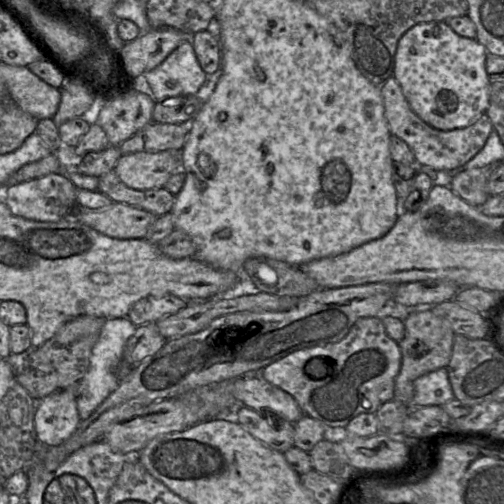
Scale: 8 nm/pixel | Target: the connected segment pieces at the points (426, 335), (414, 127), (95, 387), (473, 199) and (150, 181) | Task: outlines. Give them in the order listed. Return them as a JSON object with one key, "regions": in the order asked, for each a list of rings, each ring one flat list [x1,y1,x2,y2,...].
{"regions":[[[409,307,412,312,403,321,404,338,399,342,401,350,401,367,395,379,394,399,409,407,413,405,414,382,417,378,440,368,447,368,453,349,454,332,450,323,435,315,431,307]],[[393,76,382,84,380,91,391,135,401,138,408,144,418,166,429,166,436,171,451,171,463,166,483,148,493,130,487,114,481,115,464,128,439,130,430,126,411,109,400,84]],[[127,317,109,319,102,327,99,338,92,349,89,369,79,385,77,407,82,421,88,419,118,388,120,380,117,377,117,367,124,359,126,344,135,334,137,328,138,326]],[[495,161,484,167,465,170,452,177,450,188,472,206,482,206,490,197,487,182,491,174,503,163]],[[165,150,122,155,113,170,127,187,135,190,150,190,164,187,171,175,180,169,181,151]]]}

